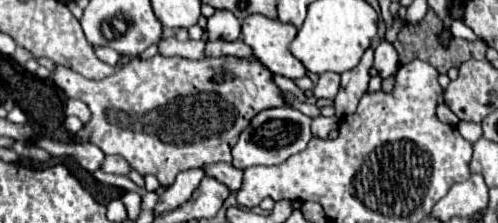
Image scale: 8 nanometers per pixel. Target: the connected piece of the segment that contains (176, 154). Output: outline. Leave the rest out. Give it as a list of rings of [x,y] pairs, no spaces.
[[[154,55],[146,61],[134,59],[118,69],[112,77],[102,81],[84,79],[76,71],[56,65],[52,71],[52,81],[66,93],[66,97],[84,101],[92,111],[92,121],[78,133],[80,141],[86,139],[94,143],[106,155],[124,157],[140,175],[152,173],[162,187],[172,185],[180,171],[196,169],[204,163],[230,163],[230,149],[238,141],[242,127],[246,127],[246,123],[250,123],[258,111],[286,105],[280,97],[280,89],[272,83],[272,73],[262,67],[258,59],[248,61],[238,57],[206,57],[202,61],[188,61],[178,57],[162,59],[160,55]]]

